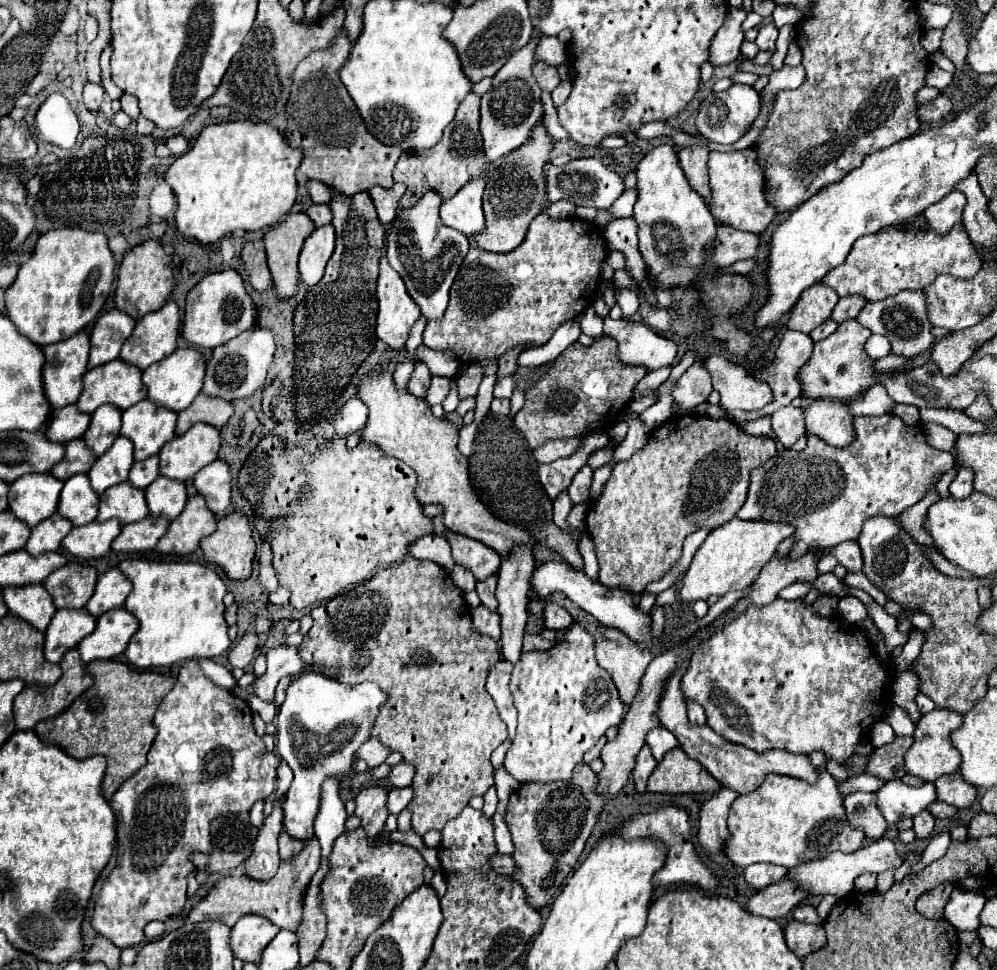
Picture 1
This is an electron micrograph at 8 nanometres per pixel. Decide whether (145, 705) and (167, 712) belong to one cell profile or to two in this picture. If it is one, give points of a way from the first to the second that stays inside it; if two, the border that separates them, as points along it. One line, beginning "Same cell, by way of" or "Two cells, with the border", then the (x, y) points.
Two cells, with the border (125, 782), (146, 764), (147, 754), (157, 735), (157, 729), (153, 726), (155, 712), (161, 700), (173, 689), (176, 677)

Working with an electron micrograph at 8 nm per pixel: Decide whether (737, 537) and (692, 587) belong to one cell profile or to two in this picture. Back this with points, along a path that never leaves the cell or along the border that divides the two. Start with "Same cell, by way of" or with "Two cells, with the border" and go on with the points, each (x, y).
Same cell, by way of (716, 564)

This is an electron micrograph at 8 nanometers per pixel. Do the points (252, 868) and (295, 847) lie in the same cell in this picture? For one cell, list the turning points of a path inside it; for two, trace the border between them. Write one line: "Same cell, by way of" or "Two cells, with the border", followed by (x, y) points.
Two cells, with the border (282, 859), (279, 856), (278, 851), (278, 837), (279, 834), (282, 831), (284, 831)

